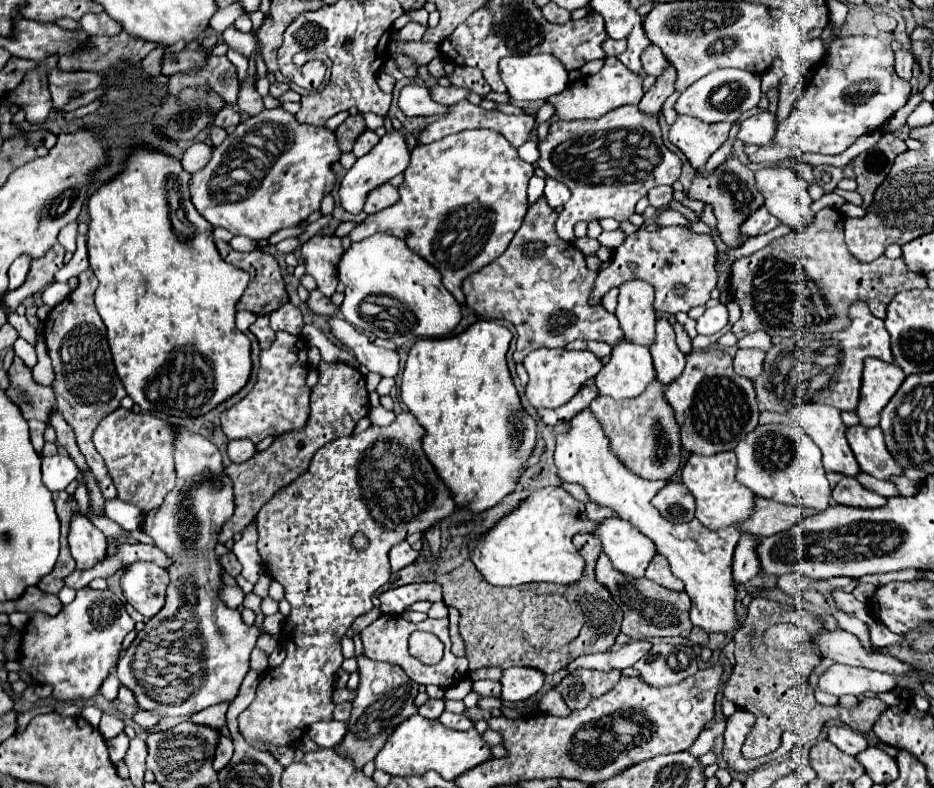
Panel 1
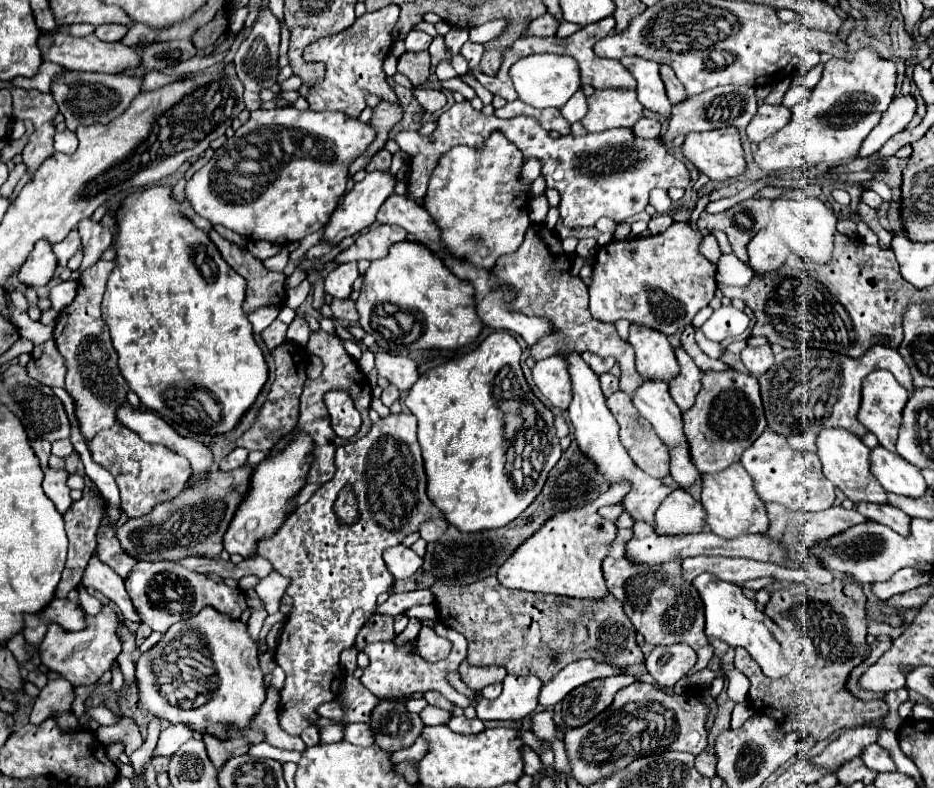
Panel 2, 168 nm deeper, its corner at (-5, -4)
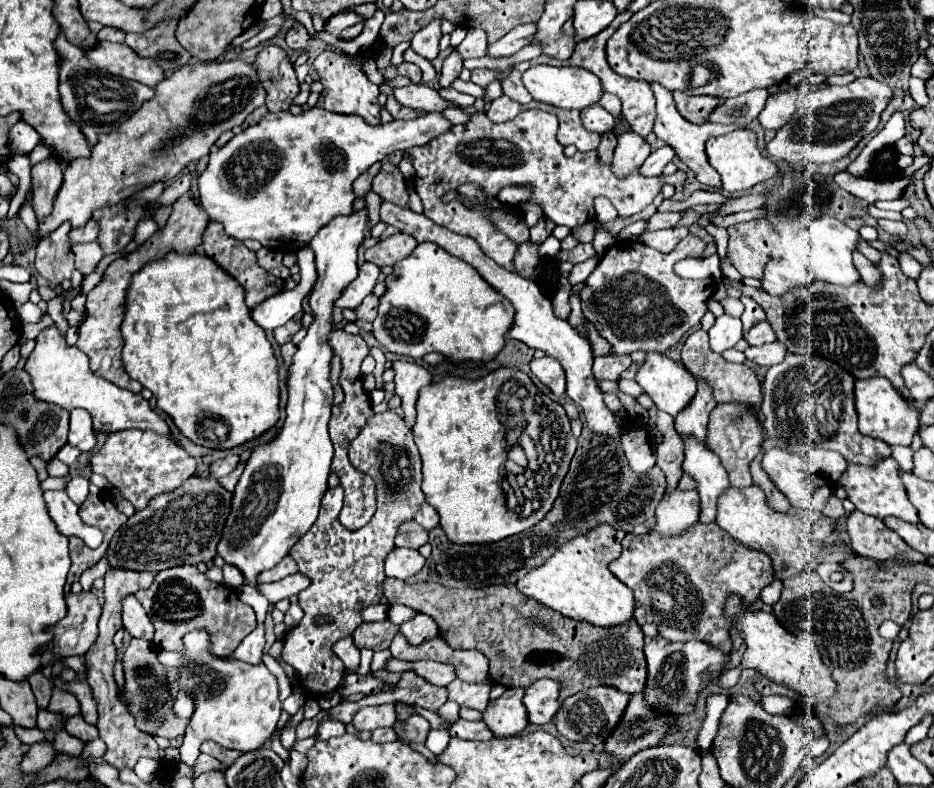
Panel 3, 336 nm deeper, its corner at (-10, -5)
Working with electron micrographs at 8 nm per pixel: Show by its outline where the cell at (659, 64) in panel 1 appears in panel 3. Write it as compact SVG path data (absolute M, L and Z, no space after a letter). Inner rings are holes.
M674 92L674 102L678 112L692 124L706 124L706 116L710 116L710 112L722 104L722 100L716 96L686 96L684 92Z

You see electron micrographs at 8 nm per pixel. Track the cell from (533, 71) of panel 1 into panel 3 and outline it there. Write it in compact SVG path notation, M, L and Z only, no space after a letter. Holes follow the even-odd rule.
M540 64L540 66L532 66L524 72L522 76L522 82L526 86L526 90L532 94L534 100L538 102L546 102L546 104L552 104L552 106L558 106L558 108L576 108L576 110L584 110L592 104L598 104L604 90L602 90L602 82L598 76L594 76L592 72L588 70L582 70L582 68L576 68L576 66L546 66L546 64Z

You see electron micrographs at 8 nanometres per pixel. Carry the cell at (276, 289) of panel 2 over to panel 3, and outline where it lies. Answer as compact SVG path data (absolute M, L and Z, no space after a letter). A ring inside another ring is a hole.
M212 220L212 222L208 224L202 240L204 240L204 242L202 242L204 254L206 254L208 258L214 258L214 262L216 262L218 266L222 266L222 270L224 270L226 274L230 274L230 276L246 290L246 306L248 306L248 308L258 306L262 300L266 300L266 298L270 298L270 296L274 296L274 294L278 294L278 292L282 290L282 284L284 284L284 282L282 282L280 278L274 278L274 276L268 274L266 270L262 270L262 268L258 266L258 262L256 262L256 254L254 254L250 248L246 248L242 242L226 236L222 224L218 224L216 220Z

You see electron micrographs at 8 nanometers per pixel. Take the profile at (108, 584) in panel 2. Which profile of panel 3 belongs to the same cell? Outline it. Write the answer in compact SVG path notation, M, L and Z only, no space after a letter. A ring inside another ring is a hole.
M126 596L126 600L122 602L122 618L124 618L122 620L124 628L130 632L132 638L142 638L148 642L152 640L154 626L150 624L146 610L134 596Z

